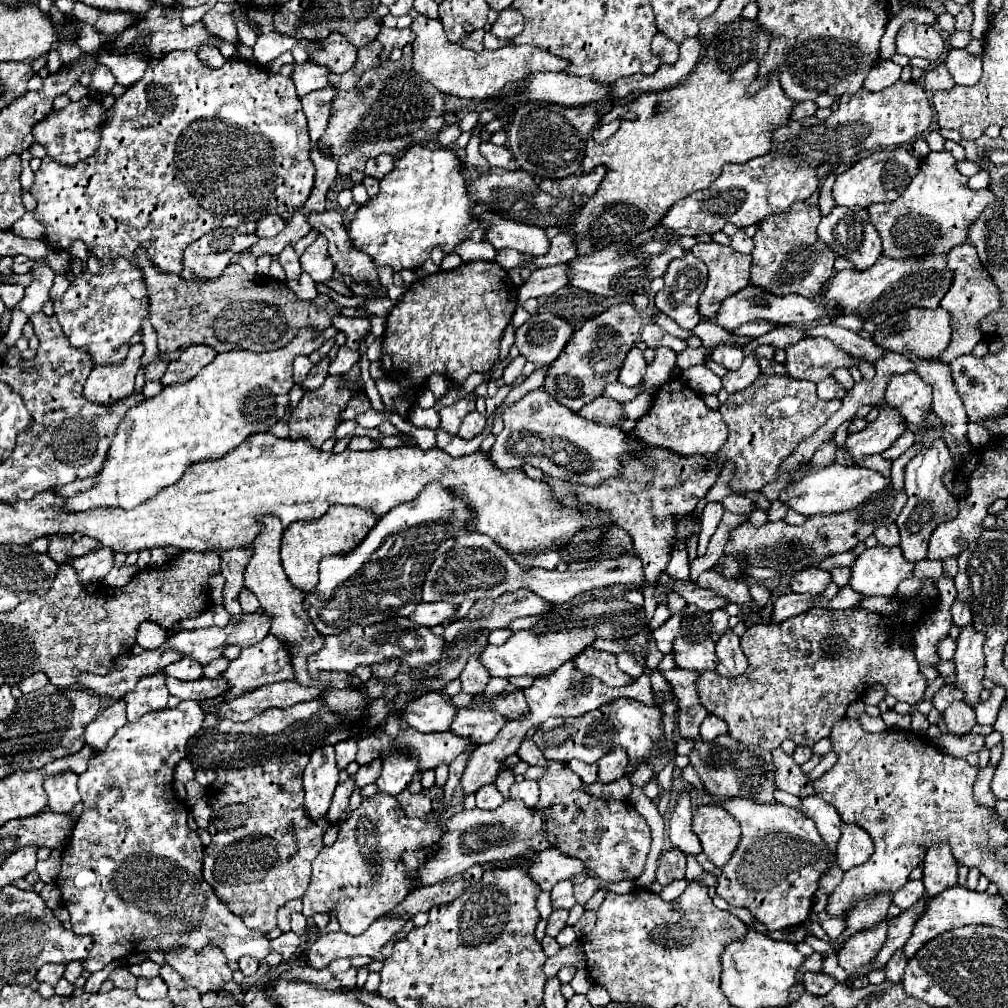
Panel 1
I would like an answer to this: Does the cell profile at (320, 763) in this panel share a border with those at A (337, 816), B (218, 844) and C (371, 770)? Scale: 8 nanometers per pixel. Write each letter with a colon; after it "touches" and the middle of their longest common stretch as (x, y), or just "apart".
A: touches (331, 799)
B: touches (303, 795)
C: apart

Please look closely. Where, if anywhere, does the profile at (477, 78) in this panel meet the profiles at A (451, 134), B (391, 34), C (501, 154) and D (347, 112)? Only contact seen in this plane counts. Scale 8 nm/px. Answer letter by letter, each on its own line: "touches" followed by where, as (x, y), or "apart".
A: apart
B: touches (413, 33)
C: apart
D: touches (422, 77)

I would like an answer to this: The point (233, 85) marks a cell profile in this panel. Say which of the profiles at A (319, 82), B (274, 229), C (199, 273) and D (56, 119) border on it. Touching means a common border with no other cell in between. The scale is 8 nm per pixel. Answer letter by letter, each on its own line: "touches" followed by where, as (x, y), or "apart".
A: touches (294, 88)
B: touches (268, 215)
C: touches (198, 239)
D: touches (88, 155)

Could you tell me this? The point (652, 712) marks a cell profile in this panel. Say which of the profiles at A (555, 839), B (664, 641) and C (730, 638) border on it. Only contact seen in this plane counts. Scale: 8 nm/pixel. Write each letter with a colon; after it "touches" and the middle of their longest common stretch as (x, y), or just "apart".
A: touches (543, 754)
B: apart
C: apart

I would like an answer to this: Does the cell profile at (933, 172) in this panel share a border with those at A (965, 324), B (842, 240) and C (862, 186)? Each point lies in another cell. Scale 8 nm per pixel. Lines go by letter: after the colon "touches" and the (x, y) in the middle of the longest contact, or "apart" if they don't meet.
A: touches (955, 246)
B: touches (876, 231)
C: touches (903, 190)

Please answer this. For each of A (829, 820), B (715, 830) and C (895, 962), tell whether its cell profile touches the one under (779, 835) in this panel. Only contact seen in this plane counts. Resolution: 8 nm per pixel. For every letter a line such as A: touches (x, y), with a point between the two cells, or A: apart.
A: touches (818, 830)
B: touches (739, 827)
C: apart

